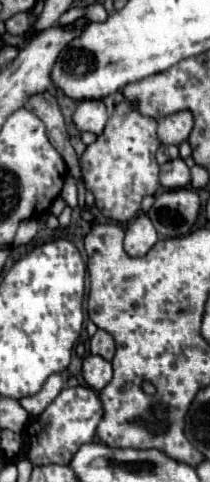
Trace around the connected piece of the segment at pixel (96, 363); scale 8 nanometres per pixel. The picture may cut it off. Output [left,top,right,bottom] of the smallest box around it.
[81,356,113,390]

